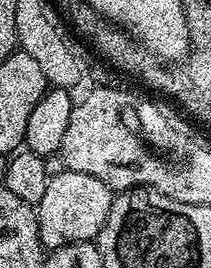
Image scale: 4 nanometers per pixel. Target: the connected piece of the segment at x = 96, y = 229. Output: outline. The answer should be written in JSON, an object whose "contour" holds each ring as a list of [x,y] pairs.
{"contour":[[[66,170],[57,176],[48,177],[46,194],[42,194],[42,202],[35,205],[40,241],[45,249],[55,250],[83,240],[95,241],[106,222],[106,214],[110,214],[113,195],[113,189],[106,187],[101,180],[90,174]]]}

